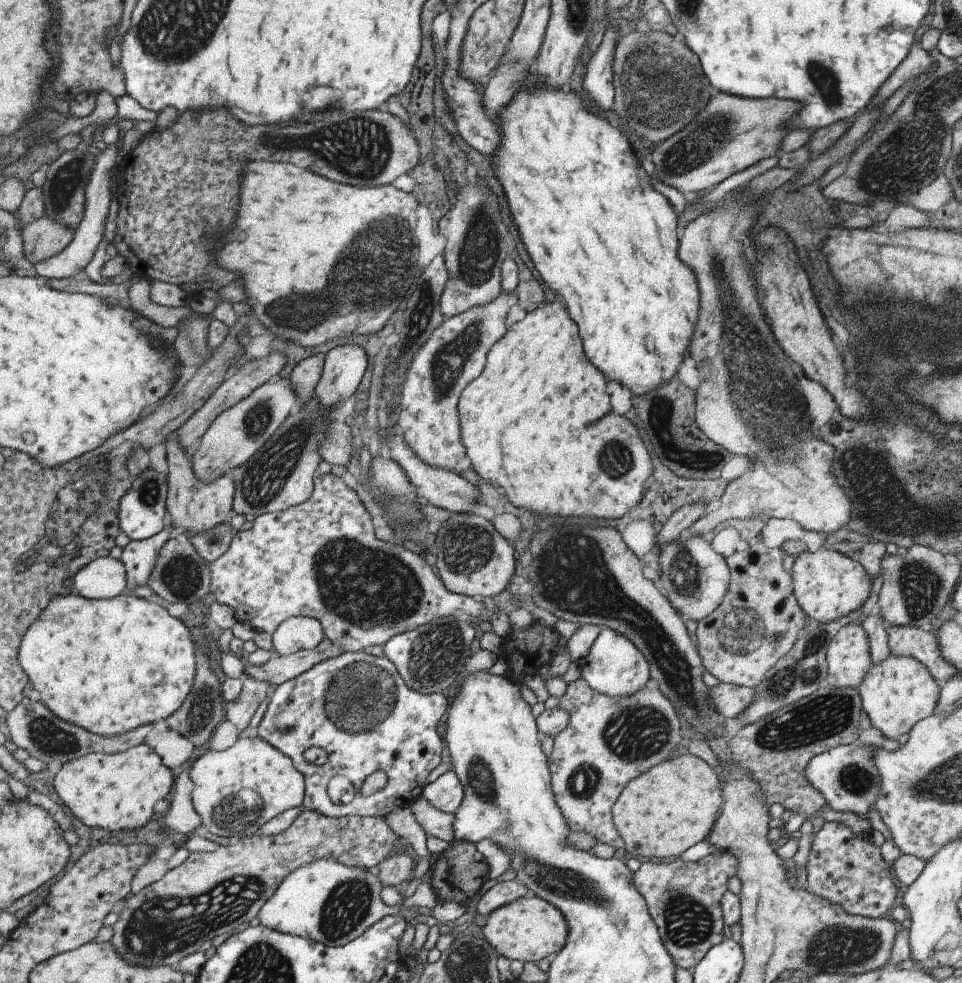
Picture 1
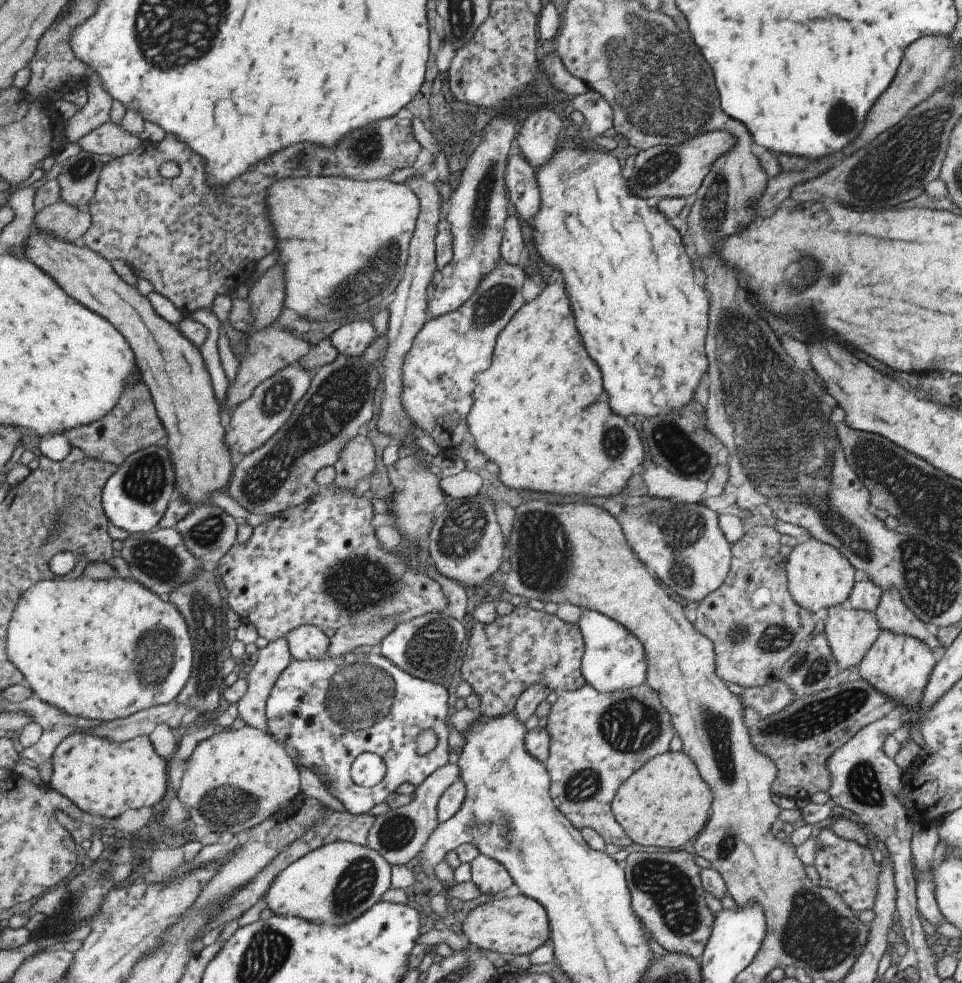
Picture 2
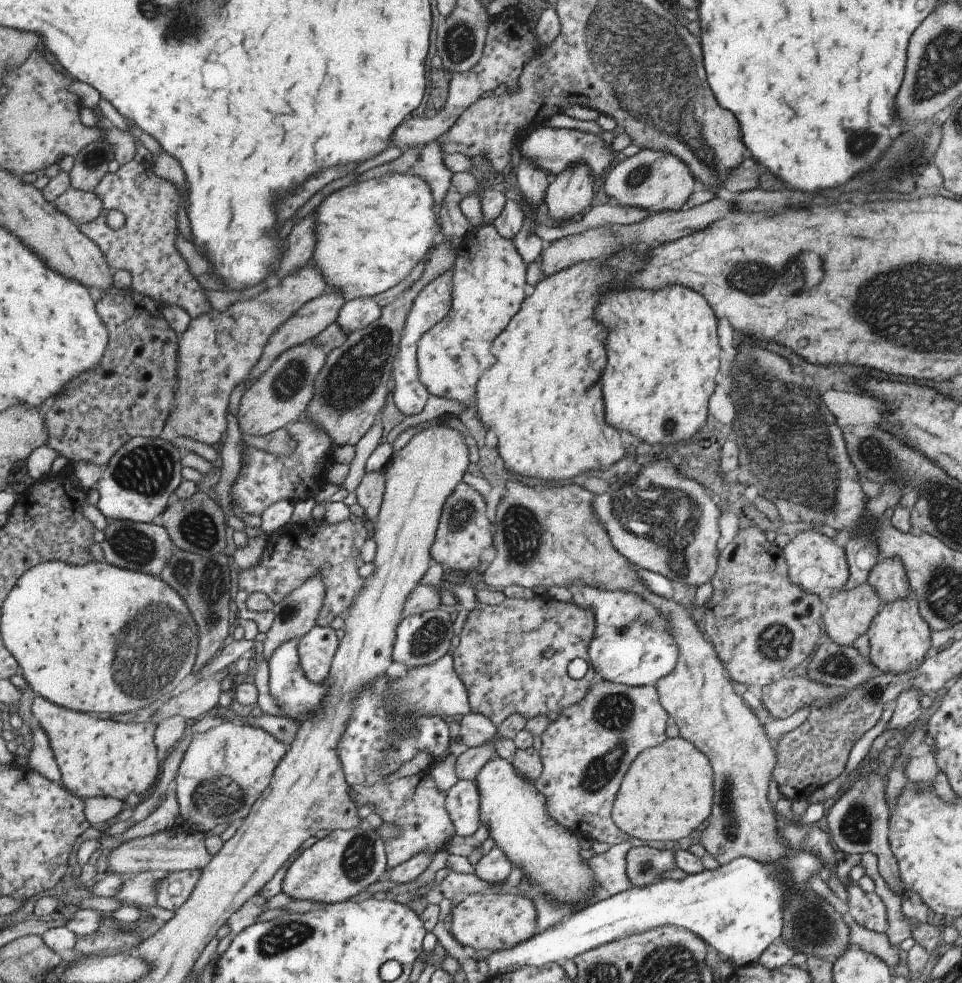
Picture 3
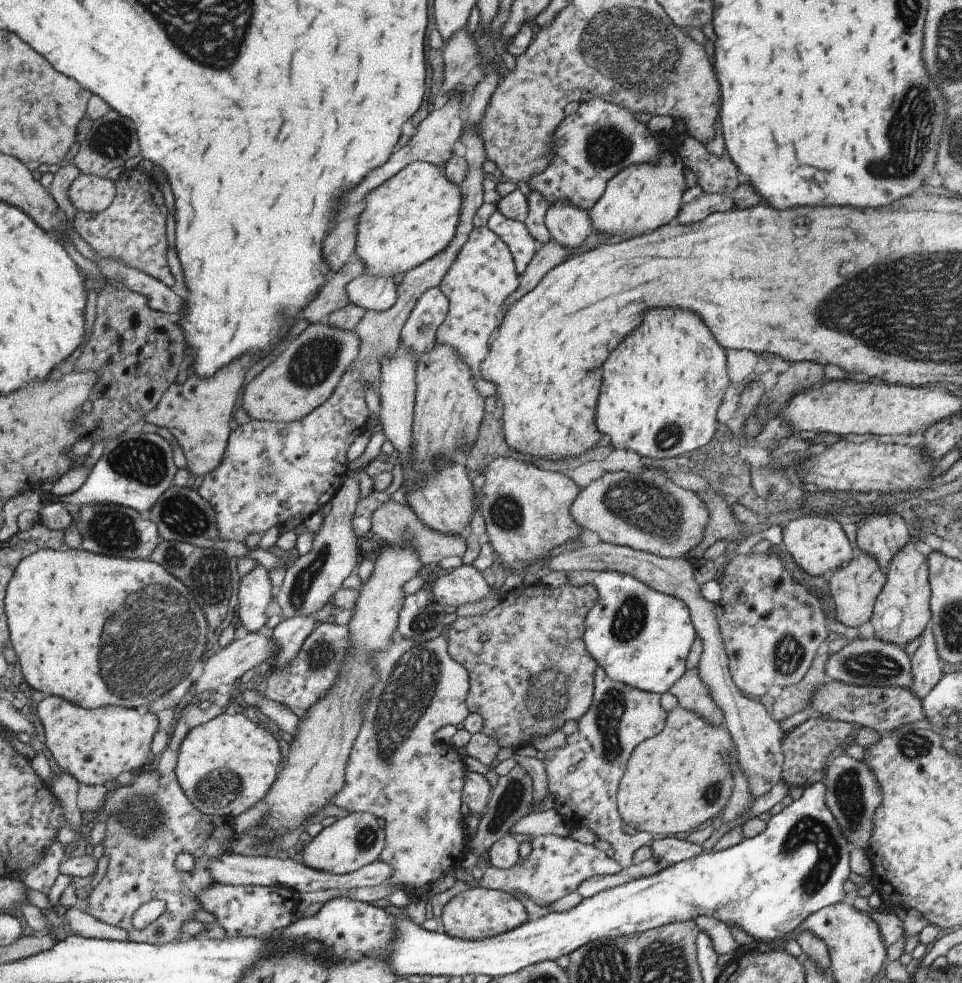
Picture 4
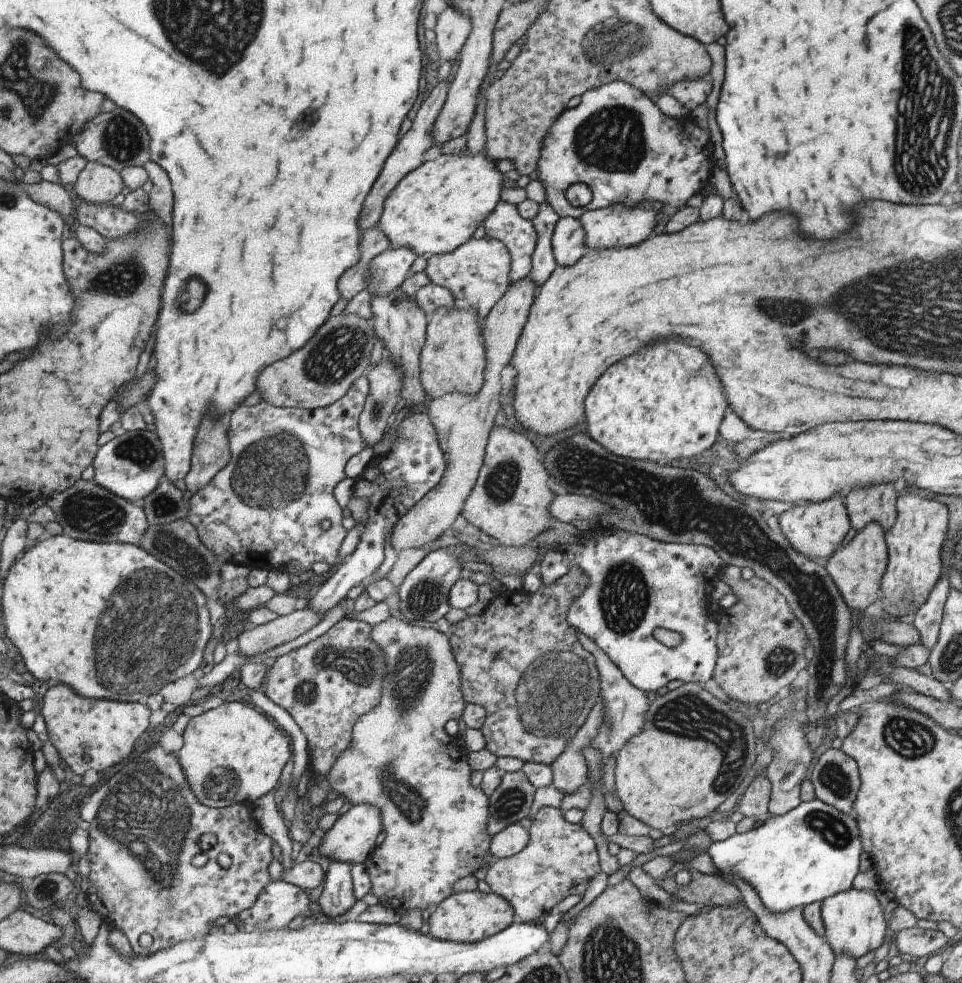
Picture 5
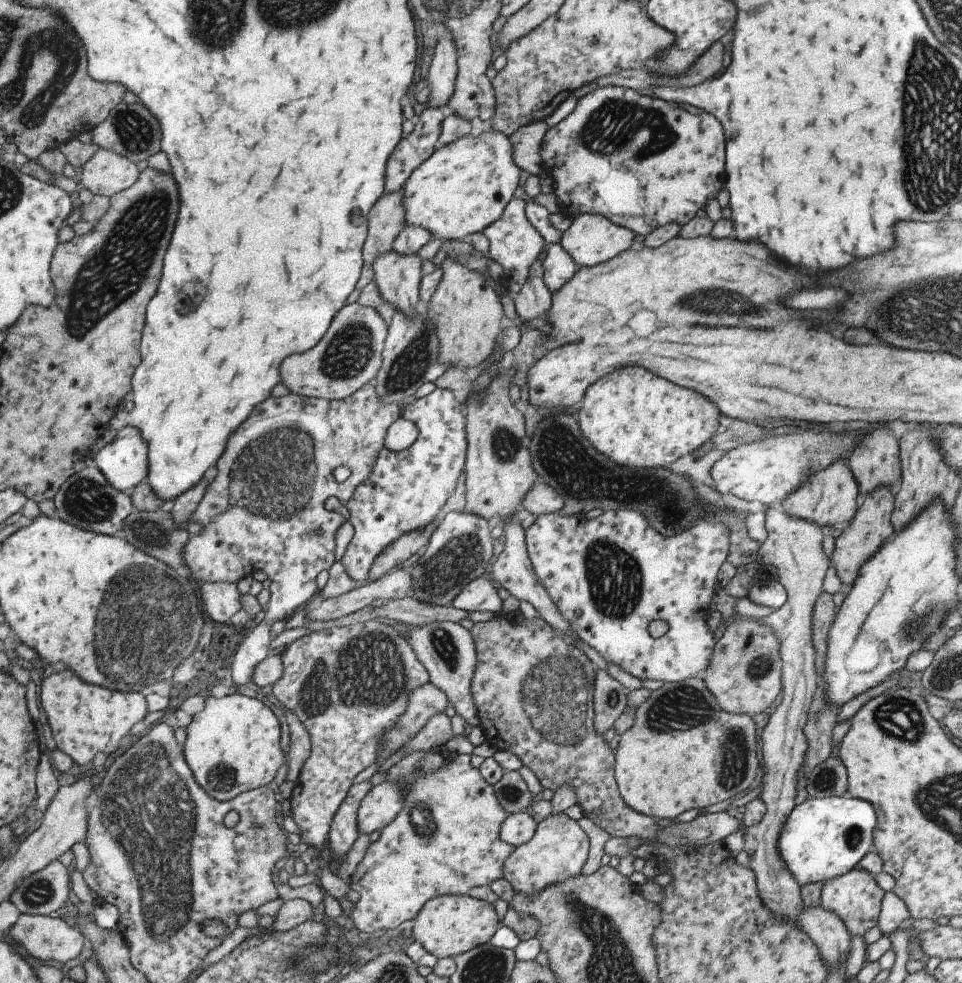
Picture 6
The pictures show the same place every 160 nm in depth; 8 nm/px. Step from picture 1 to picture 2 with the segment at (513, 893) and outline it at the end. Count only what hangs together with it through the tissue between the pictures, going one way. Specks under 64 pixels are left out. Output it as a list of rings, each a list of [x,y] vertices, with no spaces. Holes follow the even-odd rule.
[[[479,854],[470,862],[471,882],[479,889],[481,894],[493,896],[497,892],[502,894],[514,884],[499,862]]]

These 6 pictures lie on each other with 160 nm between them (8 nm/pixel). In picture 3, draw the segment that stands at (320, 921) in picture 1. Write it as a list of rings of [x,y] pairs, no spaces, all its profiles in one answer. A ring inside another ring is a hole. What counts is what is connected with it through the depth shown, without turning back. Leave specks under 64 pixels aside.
[[[361,822],[358,827],[349,830],[335,829],[327,837],[316,840],[309,848],[303,850],[285,870],[280,892],[292,900],[315,900],[325,906],[349,904],[349,900],[357,896],[359,892],[363,892],[369,884],[375,884],[383,879],[385,870],[384,842],[377,836],[370,824]]]

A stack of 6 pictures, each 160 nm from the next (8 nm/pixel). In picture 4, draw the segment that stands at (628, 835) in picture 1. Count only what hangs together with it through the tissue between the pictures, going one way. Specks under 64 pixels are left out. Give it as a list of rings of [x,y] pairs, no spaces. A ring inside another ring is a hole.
[[[677,705],[670,712],[666,712],[663,728],[655,736],[645,739],[637,744],[637,746],[632,750],[632,753],[629,755],[624,773],[619,779],[618,789],[616,792],[616,807],[619,816],[625,825],[631,826],[631,828],[635,828],[635,830],[639,832],[649,832],[649,834],[652,834],[655,838],[672,836],[672,834],[679,834],[679,832],[689,832],[689,830],[697,828],[699,824],[703,826],[708,821],[712,822],[723,808],[723,805],[731,792],[732,766],[735,763],[737,763],[736,750],[732,744],[730,734],[726,731],[726,729],[723,728],[723,726],[711,727],[695,713],[685,710],[683,707]]]

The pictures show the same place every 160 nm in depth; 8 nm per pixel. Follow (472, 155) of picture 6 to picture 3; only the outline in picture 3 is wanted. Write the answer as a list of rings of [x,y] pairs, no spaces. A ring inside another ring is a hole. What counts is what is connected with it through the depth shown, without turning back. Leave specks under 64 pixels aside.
[[[397,173],[389,176],[380,176],[376,179],[363,179],[361,181],[353,181],[353,183],[343,186],[343,190],[333,190],[329,196],[325,196],[321,200],[321,204],[315,208],[315,248],[313,248],[313,254],[311,254],[311,262],[313,266],[317,268],[318,273],[322,276],[322,279],[325,281],[327,290],[335,290],[340,293],[344,298],[344,302],[353,300],[353,299],[365,299],[379,294],[399,284],[411,270],[413,266],[419,262],[420,258],[423,256],[424,252],[429,248],[431,242],[437,242],[438,236],[440,234],[440,223],[439,225],[435,224],[435,220],[438,219],[438,212],[435,208],[435,205],[432,203],[432,196],[430,195],[430,190],[428,184],[423,178],[413,176],[413,175],[398,175]]]

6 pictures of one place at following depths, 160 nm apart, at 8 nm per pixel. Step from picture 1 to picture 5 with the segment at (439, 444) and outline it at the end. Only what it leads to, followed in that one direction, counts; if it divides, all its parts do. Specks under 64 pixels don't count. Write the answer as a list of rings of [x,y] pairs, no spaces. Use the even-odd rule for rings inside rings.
[[[485,235],[479,239],[469,238],[448,253],[426,258],[424,271],[431,283],[451,293],[455,309],[474,309],[476,322],[482,326],[487,313],[510,284],[510,256],[499,239]]]

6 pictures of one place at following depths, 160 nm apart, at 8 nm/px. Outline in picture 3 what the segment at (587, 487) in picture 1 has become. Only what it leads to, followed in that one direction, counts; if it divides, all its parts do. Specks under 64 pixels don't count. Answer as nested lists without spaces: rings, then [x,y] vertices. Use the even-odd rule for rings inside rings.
[[[593,261],[575,263],[547,275],[536,283],[532,294],[523,299],[507,326],[493,339],[490,351],[495,357],[495,362],[479,375],[473,404],[479,422],[486,429],[493,430],[497,438],[498,455],[503,466],[511,474],[557,484],[569,483],[571,478],[583,472],[598,475],[626,454],[626,448],[619,440],[619,430],[611,428],[603,420],[599,372],[605,368],[605,350],[601,346],[605,340],[605,330],[601,326],[595,328],[593,324],[591,326],[593,332],[577,332],[577,322],[581,318],[583,318],[581,322],[587,322],[589,330],[591,304],[597,300],[601,290],[607,290],[607,286],[609,286],[609,272]],[[553,390],[585,390],[585,392],[579,394],[575,402],[567,404],[567,412],[561,412],[565,408],[557,408],[555,412],[549,408],[549,396],[553,398]]]

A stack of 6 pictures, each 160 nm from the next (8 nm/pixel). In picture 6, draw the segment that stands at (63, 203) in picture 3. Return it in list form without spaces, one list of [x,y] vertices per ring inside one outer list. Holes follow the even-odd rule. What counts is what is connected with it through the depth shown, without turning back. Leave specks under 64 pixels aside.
[[[99,149],[80,168],[78,177],[82,186],[92,194],[113,198],[128,189],[137,180],[136,163],[115,151]]]

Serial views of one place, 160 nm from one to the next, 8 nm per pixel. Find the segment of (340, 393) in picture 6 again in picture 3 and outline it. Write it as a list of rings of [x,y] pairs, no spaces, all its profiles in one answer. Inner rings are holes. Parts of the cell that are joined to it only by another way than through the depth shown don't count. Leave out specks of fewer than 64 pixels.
[[[313,340],[291,347],[283,351],[265,373],[248,382],[234,415],[239,432],[248,436],[263,436],[301,418],[312,395],[314,378],[323,366],[326,354]]]

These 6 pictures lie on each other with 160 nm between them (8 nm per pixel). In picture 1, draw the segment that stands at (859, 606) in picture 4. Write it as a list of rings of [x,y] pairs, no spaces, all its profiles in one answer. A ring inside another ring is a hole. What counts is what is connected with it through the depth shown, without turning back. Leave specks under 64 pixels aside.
[[[861,626],[841,627],[826,650],[825,684],[836,689],[855,689],[870,667],[865,631]]]

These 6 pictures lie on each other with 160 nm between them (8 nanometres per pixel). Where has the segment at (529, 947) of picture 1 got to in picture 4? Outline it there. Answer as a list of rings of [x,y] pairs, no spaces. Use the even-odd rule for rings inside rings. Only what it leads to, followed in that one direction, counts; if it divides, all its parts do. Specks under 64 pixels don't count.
[[[470,887],[450,898],[443,905],[440,931],[466,941],[480,941],[513,930],[529,920],[523,904],[505,891],[485,887]]]

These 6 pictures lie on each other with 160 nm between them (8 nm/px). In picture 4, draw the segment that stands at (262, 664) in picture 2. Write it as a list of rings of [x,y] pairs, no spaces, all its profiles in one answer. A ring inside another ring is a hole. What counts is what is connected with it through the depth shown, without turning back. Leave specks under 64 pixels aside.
[[[343,479],[341,486],[330,500],[331,508],[320,529],[314,534],[309,550],[295,558],[285,569],[279,592],[273,597],[273,602],[279,606],[281,621],[289,620],[294,616],[320,617],[320,614],[326,610],[328,600],[353,570],[358,552],[355,544],[357,537],[351,527],[351,518],[355,515],[359,492],[360,487],[354,479]]]

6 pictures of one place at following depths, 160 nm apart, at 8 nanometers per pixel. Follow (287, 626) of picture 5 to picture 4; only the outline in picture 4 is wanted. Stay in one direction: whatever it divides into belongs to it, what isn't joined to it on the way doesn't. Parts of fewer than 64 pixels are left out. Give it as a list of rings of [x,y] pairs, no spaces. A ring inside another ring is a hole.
[[[247,633],[244,638],[230,642],[226,647],[221,648],[217,652],[213,652],[205,659],[202,674],[196,679],[192,689],[194,690],[193,698],[197,699],[199,694],[203,692],[212,692],[228,690],[232,684],[249,668],[269,660],[276,653],[276,643],[271,637],[265,638],[261,634]]]

